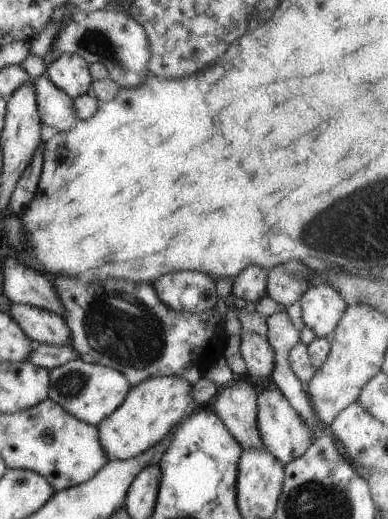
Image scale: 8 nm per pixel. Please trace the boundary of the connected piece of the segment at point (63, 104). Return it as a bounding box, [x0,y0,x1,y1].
[31,74,77,131]

